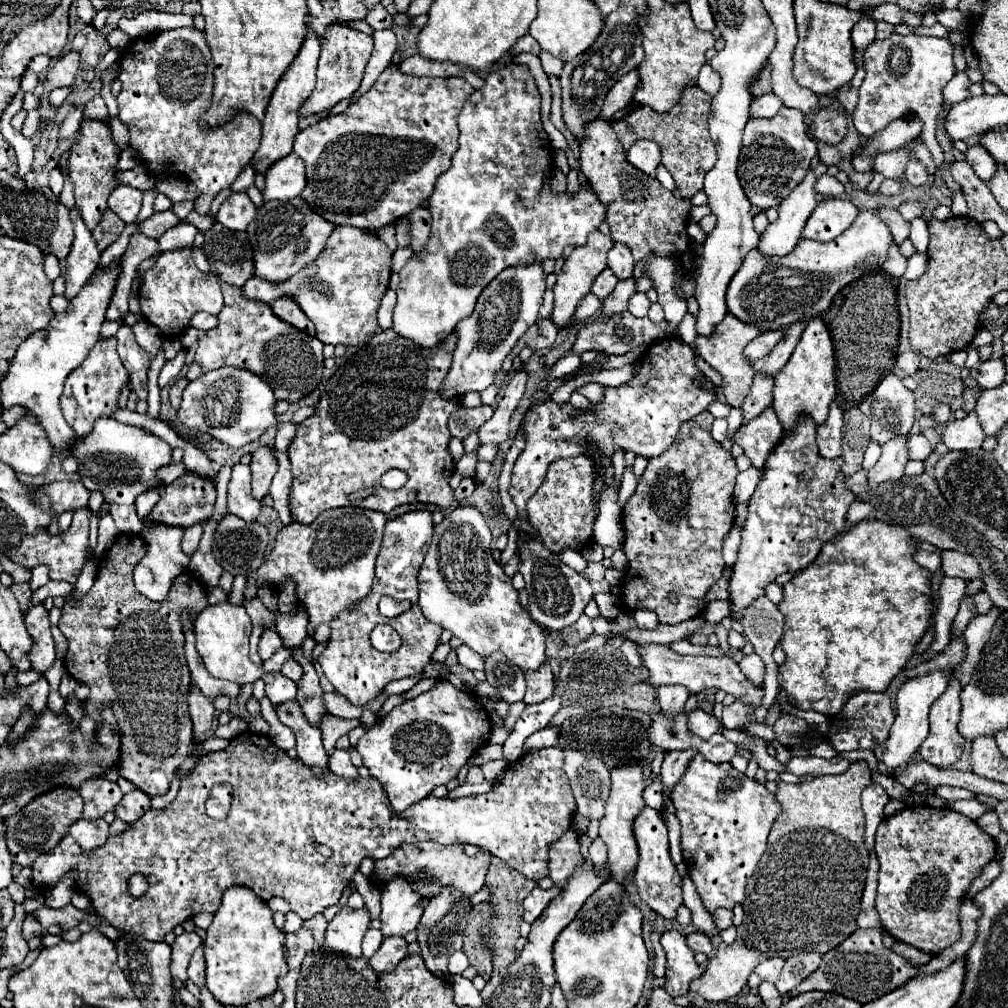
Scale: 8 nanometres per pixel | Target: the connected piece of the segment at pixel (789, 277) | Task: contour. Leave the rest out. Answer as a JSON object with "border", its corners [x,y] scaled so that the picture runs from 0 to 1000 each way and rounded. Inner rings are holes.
{"border":[[[859,208],[853,210],[845,224],[825,240],[796,236],[790,242],[790,248],[778,256],[758,256],[758,252],[748,246],[722,282],[722,310],[732,317],[750,323],[754,329],[776,327],[780,321],[794,315],[808,315],[823,304],[833,286],[851,278],[855,272],[869,270],[877,262],[883,238],[885,232],[869,214],[869,208]]]}

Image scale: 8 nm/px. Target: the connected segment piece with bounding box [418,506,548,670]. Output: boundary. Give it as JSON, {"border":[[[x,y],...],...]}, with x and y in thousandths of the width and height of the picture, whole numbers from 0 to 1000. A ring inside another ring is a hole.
{"border":[[[470,502],[450,504],[437,520],[431,522],[431,532],[421,554],[421,560],[415,569],[415,601],[425,613],[425,617],[435,619],[438,625],[446,625],[458,639],[472,645],[476,651],[490,647],[500,647],[506,657],[516,665],[536,665],[544,657],[542,649],[542,629],[534,617],[530,617],[524,605],[514,595],[514,585],[508,581],[508,575],[500,569],[498,562],[488,554],[486,546],[488,530],[480,512]]]}

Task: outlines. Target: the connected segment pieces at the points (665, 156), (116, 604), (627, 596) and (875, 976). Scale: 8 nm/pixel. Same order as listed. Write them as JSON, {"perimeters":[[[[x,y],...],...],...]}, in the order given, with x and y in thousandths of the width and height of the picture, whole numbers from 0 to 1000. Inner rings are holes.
{"perimeters":[[[[681,85],[677,89],[675,101],[659,111],[651,113],[645,105],[633,105],[617,119],[607,119],[607,127],[617,141],[619,149],[623,149],[633,139],[647,139],[657,149],[657,163],[671,179],[677,196],[687,196],[690,190],[696,188],[700,171],[710,163],[710,149],[702,133],[702,115],[704,115],[704,99],[706,95],[696,91],[692,85]]],[[[121,530],[107,550],[99,556],[97,571],[93,581],[73,597],[65,591],[62,601],[62,613],[58,617],[60,627],[67,633],[67,649],[63,653],[65,665],[81,679],[89,683],[89,688],[83,696],[85,708],[99,718],[101,704],[111,702],[117,726],[119,726],[119,748],[117,748],[117,768],[135,778],[147,790],[161,790],[167,786],[173,764],[190,748],[192,732],[190,732],[190,716],[187,708],[187,681],[188,681],[188,665],[183,653],[183,623],[179,621],[179,609],[183,605],[190,605],[192,613],[204,601],[204,583],[192,571],[192,567],[185,565],[171,577],[171,585],[163,597],[147,597],[131,577],[131,565],[135,558],[145,550],[143,536],[137,530]]],[[[694,409],[692,413],[688,413],[687,417],[681,417],[677,423],[675,423],[675,429],[671,431],[667,442],[655,450],[653,454],[647,454],[641,462],[641,468],[637,470],[637,474],[633,476],[633,484],[629,488],[629,492],[625,494],[625,498],[619,502],[619,508],[617,508],[617,522],[619,522],[619,550],[623,554],[623,563],[619,567],[619,577],[617,577],[617,591],[615,591],[615,597],[617,597],[617,605],[621,607],[631,607],[631,605],[647,605],[651,607],[653,615],[657,619],[675,619],[679,615],[685,615],[685,613],[692,613],[698,609],[698,603],[700,603],[700,589],[702,585],[712,577],[712,573],[716,571],[720,560],[716,556],[716,538],[720,534],[720,530],[724,528],[726,520],[728,520],[728,498],[726,498],[726,486],[728,486],[728,480],[730,480],[730,472],[732,472],[732,464],[730,464],[730,458],[728,458],[728,452],[716,444],[714,438],[710,438],[706,433],[704,433],[704,423],[706,423],[706,417],[708,413],[704,409]],[[665,589],[671,591],[671,597],[665,597]]],[[[851,921],[829,942],[819,944],[813,960],[808,966],[804,966],[798,974],[794,974],[794,978],[790,978],[790,982],[786,982],[782,986],[774,986],[774,992],[778,994],[796,984],[813,982],[813,984],[827,984],[827,986],[845,990],[853,996],[859,996],[863,992],[869,992],[869,990],[885,984],[891,978],[895,978],[899,972],[903,972],[907,966],[911,966],[911,962],[913,960],[907,958],[901,950],[891,948],[885,942],[877,940],[873,923]]]]}

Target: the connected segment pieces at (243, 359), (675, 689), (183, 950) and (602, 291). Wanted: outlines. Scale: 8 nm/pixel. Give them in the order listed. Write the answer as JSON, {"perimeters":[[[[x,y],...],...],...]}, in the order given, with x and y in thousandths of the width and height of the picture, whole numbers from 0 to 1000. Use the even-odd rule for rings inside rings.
{"perimeters":[[[[218,280],[218,284],[222,292],[222,306],[216,312],[216,323],[202,329],[192,353],[192,359],[200,365],[200,369],[220,363],[234,363],[250,367],[254,373],[262,375],[270,383],[276,397],[296,399],[308,391],[319,377],[321,339],[294,327],[292,323],[286,323],[280,315],[274,315],[266,302],[244,298],[238,286],[224,280]]],[[[661,680],[653,683],[653,698],[657,702],[657,708],[669,710],[679,704],[679,698],[685,690],[685,685],[679,685],[678,680]]],[[[183,925],[183,927],[175,929],[175,933],[171,937],[171,956],[169,956],[169,964],[171,964],[173,972],[185,974],[187,954],[196,938],[200,938],[200,931],[194,925]]],[[[599,268],[593,276],[591,276],[591,280],[587,282],[587,290],[593,294],[593,296],[601,296],[607,288],[609,288],[609,284],[611,284],[611,276],[609,276],[609,272],[607,272],[607,268]]]]}

